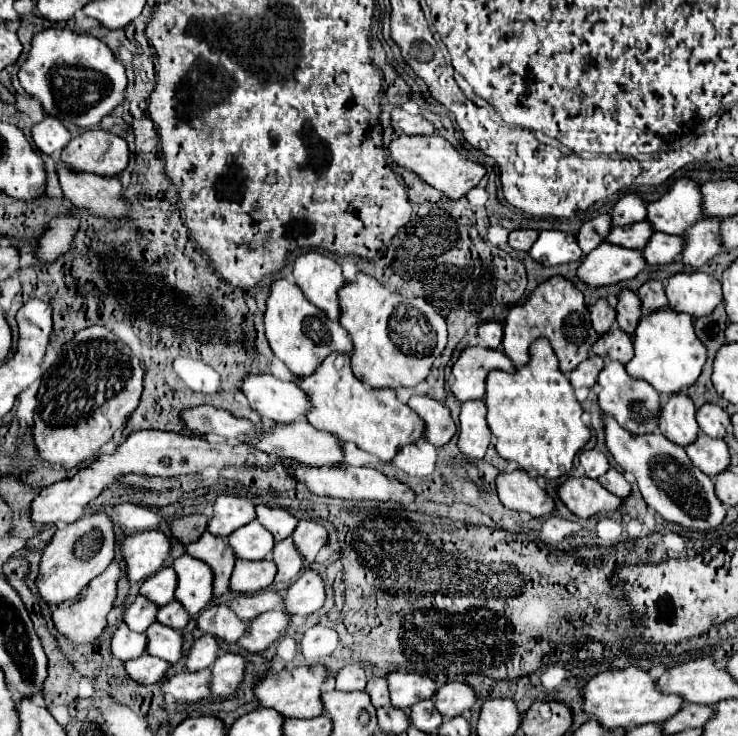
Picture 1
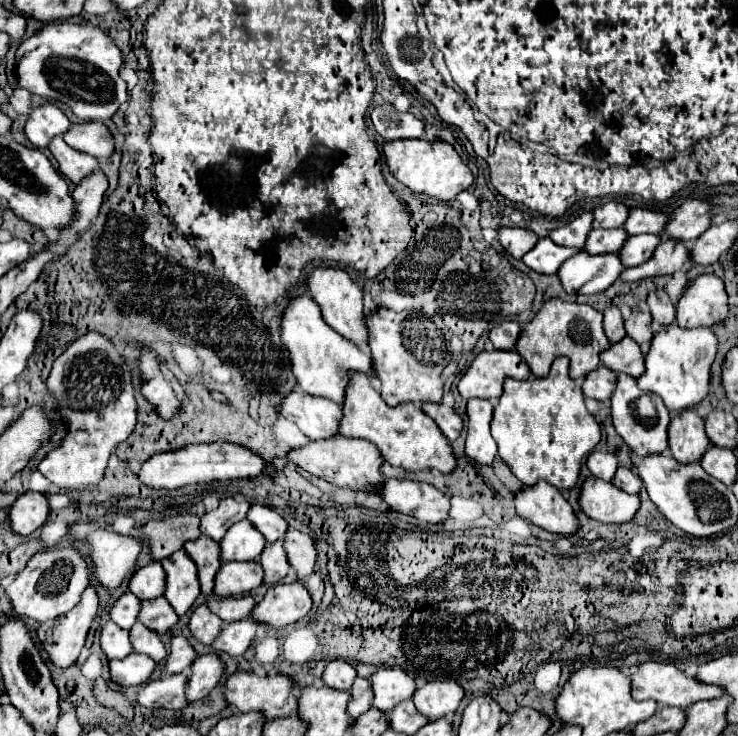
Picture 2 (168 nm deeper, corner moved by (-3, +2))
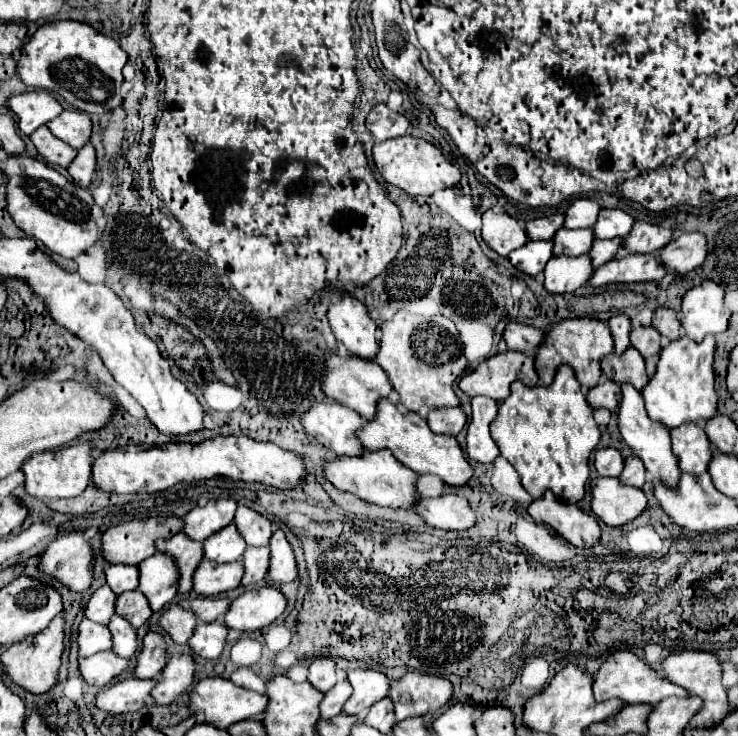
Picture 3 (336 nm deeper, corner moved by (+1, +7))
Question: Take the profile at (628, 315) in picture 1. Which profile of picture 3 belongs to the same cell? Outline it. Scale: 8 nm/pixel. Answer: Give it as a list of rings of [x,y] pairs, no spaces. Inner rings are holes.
[[[638,326],[632,330],[630,334],[630,342],[632,346],[646,358],[646,356],[658,356],[660,350],[662,350],[662,344],[660,344],[662,336],[658,334],[658,330],[654,328],[644,328],[644,326]]]

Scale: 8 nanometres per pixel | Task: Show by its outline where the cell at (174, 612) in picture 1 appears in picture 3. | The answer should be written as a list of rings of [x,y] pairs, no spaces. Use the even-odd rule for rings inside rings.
[[[132,590],[116,596],[116,614],[126,618],[130,624],[134,624],[134,628],[140,628],[142,624],[148,622],[152,610],[144,594],[140,594],[140,590]]]

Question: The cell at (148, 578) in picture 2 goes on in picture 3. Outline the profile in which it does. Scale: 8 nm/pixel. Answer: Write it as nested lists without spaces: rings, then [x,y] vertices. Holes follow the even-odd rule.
[[[124,564],[106,566],[104,574],[106,574],[106,584],[112,590],[116,590],[116,594],[138,588],[138,570],[136,570],[136,566],[124,566]]]

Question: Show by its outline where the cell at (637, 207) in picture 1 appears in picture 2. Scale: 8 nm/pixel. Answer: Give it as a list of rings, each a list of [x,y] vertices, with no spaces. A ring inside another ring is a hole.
[[[610,201],[600,205],[598,209],[594,209],[594,229],[614,229],[614,227],[622,227],[624,219],[628,219],[628,207],[624,203],[618,201]]]

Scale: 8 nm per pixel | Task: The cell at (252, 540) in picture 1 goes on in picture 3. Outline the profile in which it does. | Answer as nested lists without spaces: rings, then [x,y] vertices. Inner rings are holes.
[[[230,524],[230,526],[226,526],[224,530],[212,534],[212,538],[208,538],[208,540],[204,542],[202,550],[204,550],[204,558],[206,558],[206,560],[226,564],[226,562],[236,562],[236,560],[240,560],[240,556],[242,556],[244,550],[246,550],[246,544],[244,544],[244,540],[240,538],[236,526]]]

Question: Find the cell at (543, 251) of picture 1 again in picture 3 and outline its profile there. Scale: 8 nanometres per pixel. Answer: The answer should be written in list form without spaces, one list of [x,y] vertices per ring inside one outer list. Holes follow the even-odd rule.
[[[526,242],[522,248],[508,254],[508,260],[514,268],[518,268],[524,274],[538,276],[546,262],[552,258],[552,242]]]

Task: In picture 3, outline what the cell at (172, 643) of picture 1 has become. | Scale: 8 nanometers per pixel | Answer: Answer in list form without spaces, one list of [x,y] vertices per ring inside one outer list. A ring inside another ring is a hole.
[[[112,616],[108,622],[108,630],[112,632],[112,652],[122,658],[132,658],[138,648],[136,630],[120,616]]]

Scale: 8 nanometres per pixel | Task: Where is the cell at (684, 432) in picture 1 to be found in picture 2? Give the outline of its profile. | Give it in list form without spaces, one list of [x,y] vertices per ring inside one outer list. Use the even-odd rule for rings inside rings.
[[[684,411],[684,415],[674,415],[668,425],[668,445],[676,461],[700,461],[710,445],[710,439],[704,433],[704,419],[696,411]]]

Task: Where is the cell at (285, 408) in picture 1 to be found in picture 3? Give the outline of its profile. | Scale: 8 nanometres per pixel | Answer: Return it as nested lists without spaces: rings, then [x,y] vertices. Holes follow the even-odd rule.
[[[320,402],[304,414],[306,432],[336,456],[358,456],[364,452],[356,432],[362,428],[362,416],[342,404]]]

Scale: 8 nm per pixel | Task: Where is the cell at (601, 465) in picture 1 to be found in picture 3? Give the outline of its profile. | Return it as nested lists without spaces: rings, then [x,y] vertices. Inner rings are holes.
[[[602,448],[596,450],[594,466],[600,476],[620,476],[624,468],[624,458],[616,448]]]

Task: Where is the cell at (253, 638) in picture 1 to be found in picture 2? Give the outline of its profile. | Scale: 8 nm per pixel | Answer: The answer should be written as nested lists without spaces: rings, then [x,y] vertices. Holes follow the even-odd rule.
[[[252,617],[240,619],[236,623],[228,623],[228,625],[224,625],[220,637],[214,641],[212,647],[216,651],[232,655],[232,657],[244,655],[246,649],[250,647],[250,643],[254,643],[254,637],[256,637],[256,631],[260,625],[264,625],[264,623],[256,623],[256,619],[252,619]]]

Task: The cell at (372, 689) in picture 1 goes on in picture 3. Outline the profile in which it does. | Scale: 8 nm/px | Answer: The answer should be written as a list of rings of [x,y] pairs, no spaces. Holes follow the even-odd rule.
[[[340,680],[332,690],[328,690],[320,702],[320,720],[328,720],[340,714],[344,702],[350,698],[352,686],[346,680]]]

